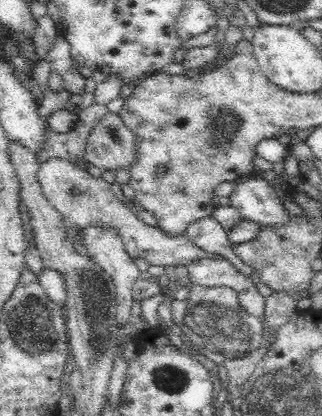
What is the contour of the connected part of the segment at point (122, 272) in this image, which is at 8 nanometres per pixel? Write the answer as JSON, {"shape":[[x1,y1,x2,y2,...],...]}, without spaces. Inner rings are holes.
{"shape":[[90,225,82,232,89,260,99,268,102,268,112,278,112,284,115,284,116,320,118,321,119,329,124,328,130,324,132,302,134,301,132,287,140,279,141,272,134,264,134,260,128,257,120,241,119,233,115,229,108,229,107,226]]}

